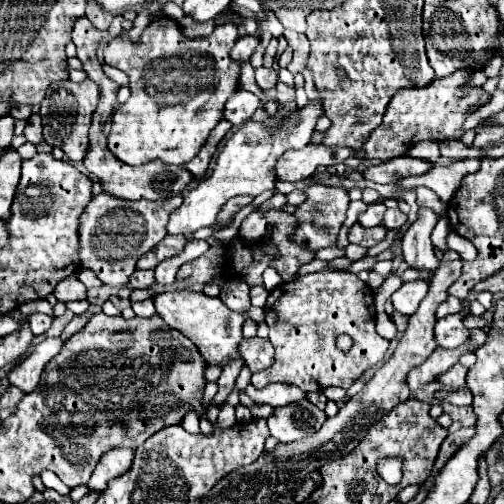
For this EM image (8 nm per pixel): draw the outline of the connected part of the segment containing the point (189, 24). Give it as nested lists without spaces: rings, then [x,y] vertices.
[[[186,15],[184,19],[182,19],[182,23],[184,23],[184,33],[186,35],[190,35],[190,37],[198,37],[198,35],[210,35],[212,33],[212,29],[214,29],[214,21],[204,21],[204,23],[198,23],[198,21],[194,21],[190,15]]]

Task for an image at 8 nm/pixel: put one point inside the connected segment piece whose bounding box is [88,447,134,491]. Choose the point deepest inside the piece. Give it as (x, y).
(114, 462)

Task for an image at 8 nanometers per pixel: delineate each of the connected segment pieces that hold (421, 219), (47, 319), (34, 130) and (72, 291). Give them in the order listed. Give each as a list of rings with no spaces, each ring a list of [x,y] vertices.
[[[418,207],[418,219],[410,223],[402,239],[404,261],[408,263],[408,267],[430,269],[430,271],[438,269],[440,261],[434,255],[434,245],[430,239],[436,223],[438,223],[438,215],[430,207]]]
[[[34,313],[28,317],[28,323],[30,323],[30,329],[34,335],[42,335],[50,323],[52,323],[52,317],[50,315],[44,315],[44,313]]]
[[[32,113],[32,115],[30,115],[28,125],[26,125],[26,129],[24,129],[24,135],[26,135],[26,139],[28,139],[30,143],[34,143],[34,145],[38,145],[38,143],[42,143],[42,141],[44,141],[44,133],[42,133],[42,119],[40,119],[40,115],[38,115],[38,113]]]
[[[76,275],[62,279],[56,285],[58,291],[58,299],[62,301],[76,301],[76,299],[86,299],[86,287],[76,279]]]

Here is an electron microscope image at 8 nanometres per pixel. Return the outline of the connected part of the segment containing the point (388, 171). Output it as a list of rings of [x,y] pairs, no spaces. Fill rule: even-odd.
[[[402,155],[402,157],[394,157],[390,161],[384,161],[376,167],[370,167],[362,175],[374,183],[396,183],[398,179],[408,177],[408,175],[422,175],[432,165],[434,165],[432,161],[418,159],[412,155]]]

